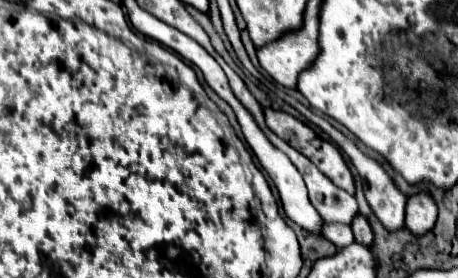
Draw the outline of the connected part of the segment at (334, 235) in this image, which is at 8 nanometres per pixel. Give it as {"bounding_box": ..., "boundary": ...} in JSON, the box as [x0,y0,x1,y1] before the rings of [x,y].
{"bounding_box":[324,223,354,247],"boundary":[[[324,223],[324,237],[328,241],[332,241],[336,247],[346,247],[350,243],[354,243],[354,237],[352,237],[352,231],[350,227],[334,227],[330,223]]]}

